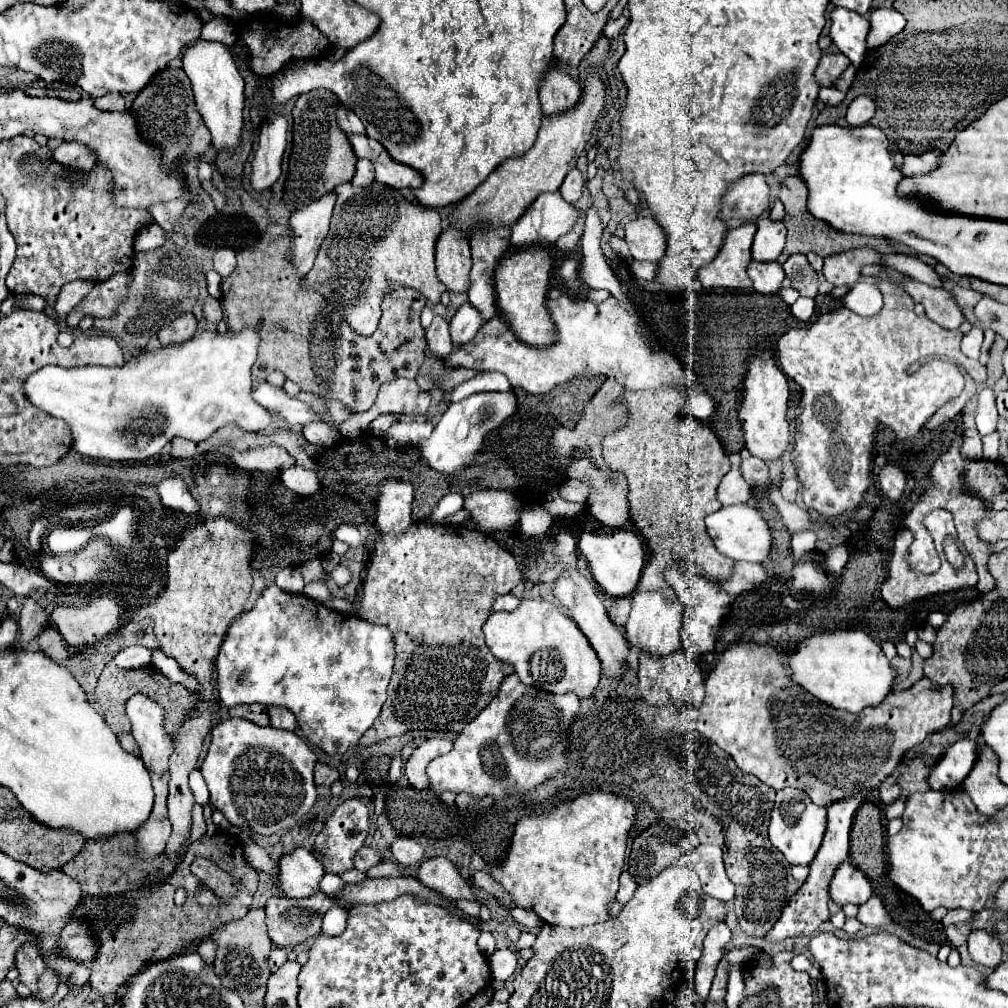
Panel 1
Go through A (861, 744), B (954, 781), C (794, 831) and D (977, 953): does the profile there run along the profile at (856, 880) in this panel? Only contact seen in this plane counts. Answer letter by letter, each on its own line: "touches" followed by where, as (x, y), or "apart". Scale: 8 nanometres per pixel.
A: apart
B: apart
C: apart
D: apart

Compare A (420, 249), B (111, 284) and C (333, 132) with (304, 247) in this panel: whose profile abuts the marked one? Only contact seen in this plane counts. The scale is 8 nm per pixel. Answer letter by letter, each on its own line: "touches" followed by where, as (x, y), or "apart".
A: touches (325, 236)
B: apart
C: touches (312, 201)

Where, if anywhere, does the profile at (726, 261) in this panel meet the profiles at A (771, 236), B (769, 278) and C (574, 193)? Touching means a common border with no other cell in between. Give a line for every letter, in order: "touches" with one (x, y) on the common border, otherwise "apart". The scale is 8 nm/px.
A: touches (752, 239)
B: touches (748, 274)
C: apart

